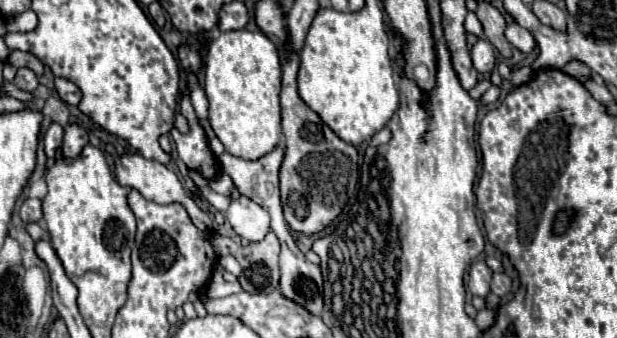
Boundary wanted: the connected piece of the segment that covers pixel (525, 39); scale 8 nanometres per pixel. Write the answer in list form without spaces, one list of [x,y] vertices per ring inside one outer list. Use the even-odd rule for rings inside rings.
[[[516,22],[506,28],[506,40],[508,40],[514,48],[518,48],[520,52],[524,52],[524,54],[530,54],[530,52],[534,50],[534,46],[536,46],[534,36],[532,36],[526,28],[518,26]]]

